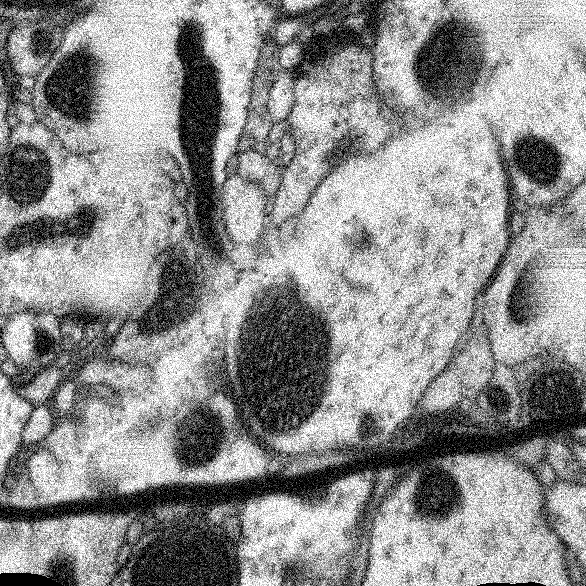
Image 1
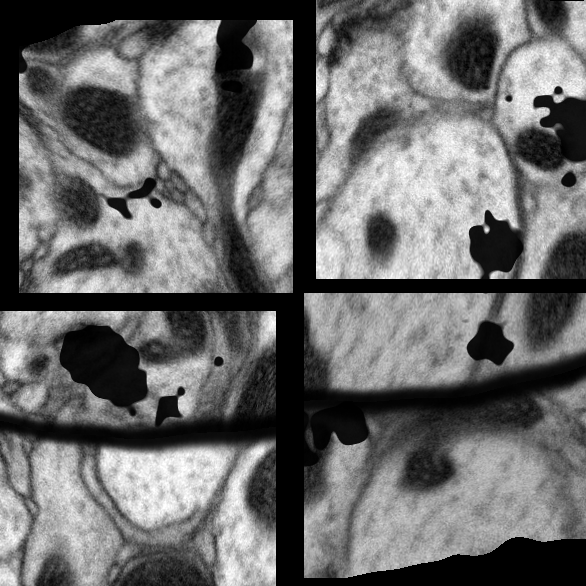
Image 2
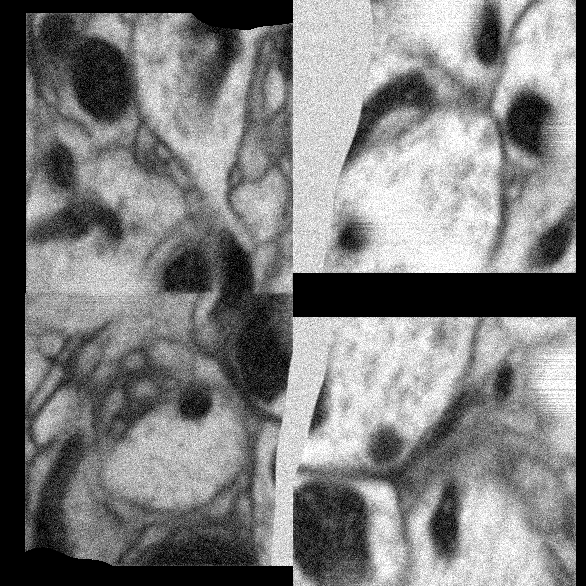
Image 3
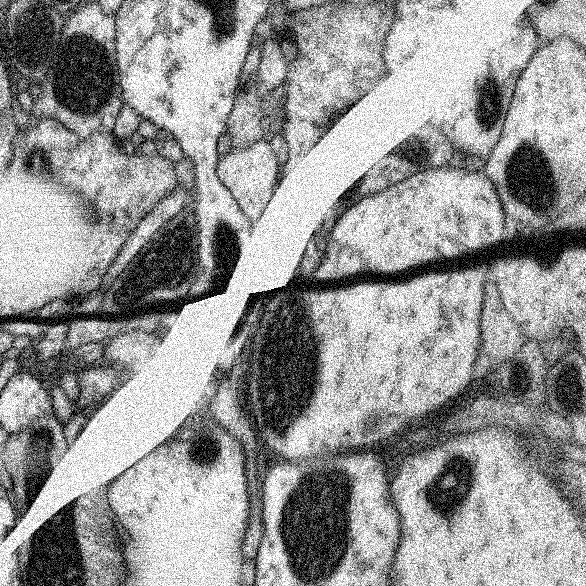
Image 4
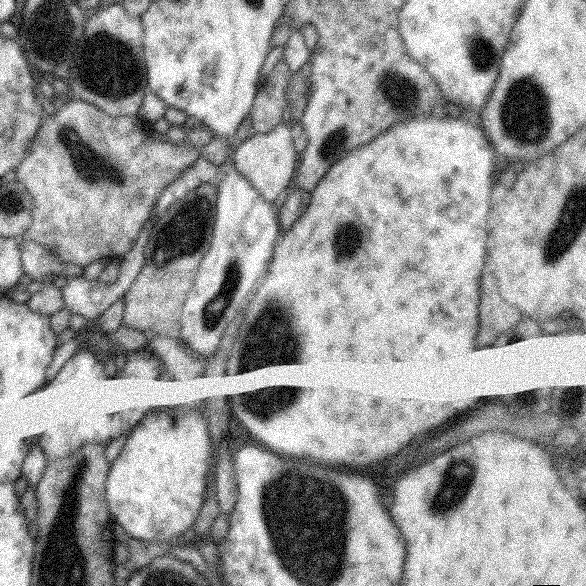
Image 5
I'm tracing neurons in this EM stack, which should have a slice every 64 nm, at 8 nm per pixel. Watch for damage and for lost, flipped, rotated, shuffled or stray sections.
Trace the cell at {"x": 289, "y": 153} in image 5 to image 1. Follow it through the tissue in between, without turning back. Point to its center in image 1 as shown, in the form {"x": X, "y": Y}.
{"x": 243, "y": 204}

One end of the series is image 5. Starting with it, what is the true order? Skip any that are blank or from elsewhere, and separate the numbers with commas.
5, 4, 3, 2, 1

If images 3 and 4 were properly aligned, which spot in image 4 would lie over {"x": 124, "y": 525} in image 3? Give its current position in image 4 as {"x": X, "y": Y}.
{"x": 124, "y": 550}

